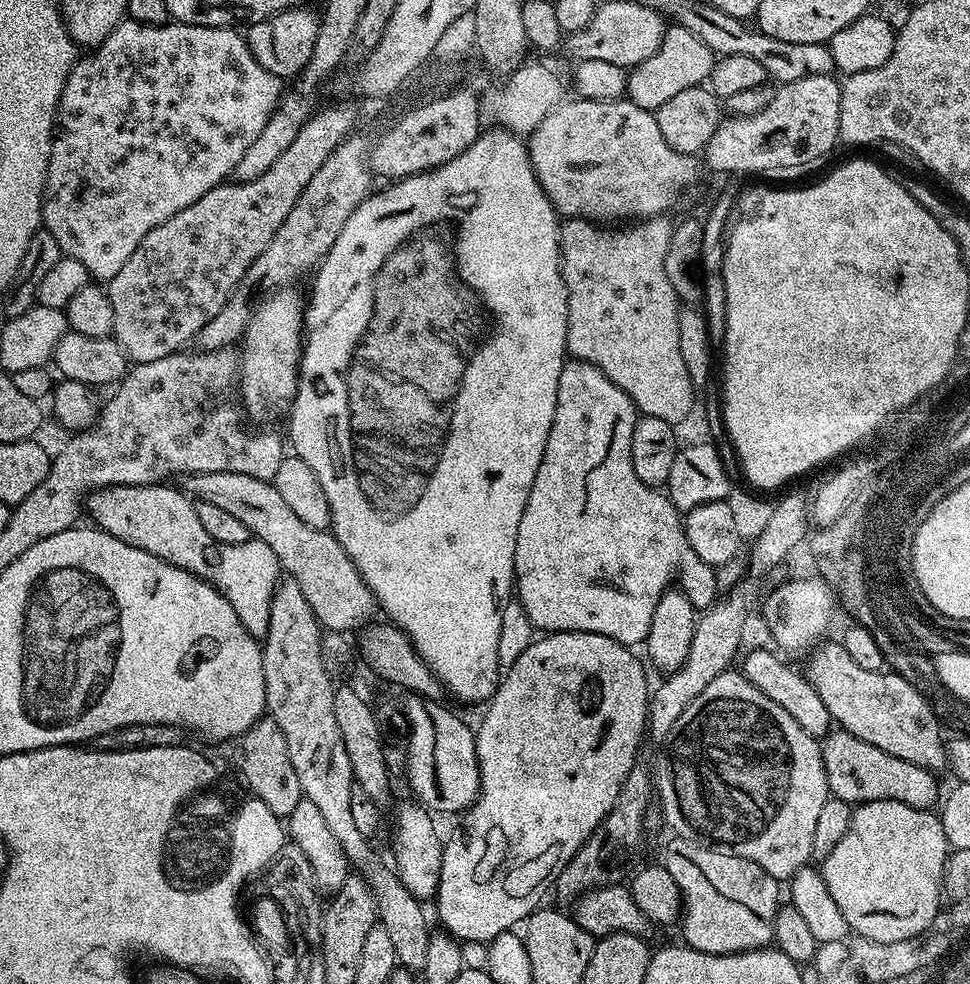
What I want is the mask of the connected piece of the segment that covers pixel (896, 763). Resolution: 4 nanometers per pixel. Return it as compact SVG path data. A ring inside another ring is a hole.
M829 731L823 737L820 753L826 770L828 791L837 800L844 800L853 806L875 800L893 800L906 806L931 809L932 803L941 799L940 784L936 781L937 773L933 769L894 758L894 754L878 750L878 746L870 746L870 742L862 742L849 732Z

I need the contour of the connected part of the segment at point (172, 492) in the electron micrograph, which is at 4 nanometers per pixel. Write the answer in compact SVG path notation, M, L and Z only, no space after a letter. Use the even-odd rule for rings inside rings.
M167 483L126 486L115 484L90 492L86 497L86 512L106 534L146 550L216 587L234 606L234 614L246 626L251 636L263 638L268 632L270 606L276 585L282 579L282 569L275 552L258 539L249 538L231 546L221 546L202 527L196 505L179 487L167 488Z

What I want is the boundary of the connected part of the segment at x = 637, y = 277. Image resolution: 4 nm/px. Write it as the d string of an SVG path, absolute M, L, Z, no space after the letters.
M654 216L651 220L641 220L629 223L627 226L597 226L590 220L577 220L568 218L563 221L560 229L560 258L564 281L568 287L568 329L566 330L566 342L568 343L568 356L573 360L590 362L618 386L632 399L632 405L636 407L640 416L653 416L662 418L666 423L676 426L679 420L684 420L692 412L692 395L694 389L690 382L690 374L686 374L686 362L682 362L682 346L678 342L678 314L682 304L677 299L674 287L667 281L665 271L666 252L670 248L671 234L674 229L673 221L668 221L664 216Z

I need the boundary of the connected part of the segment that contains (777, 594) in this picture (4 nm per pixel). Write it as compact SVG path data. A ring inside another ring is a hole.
M811 575L805 580L788 580L785 584L778 585L764 604L764 620L768 623L768 632L781 653L811 653L827 637L824 635L832 624L834 592L819 575Z

